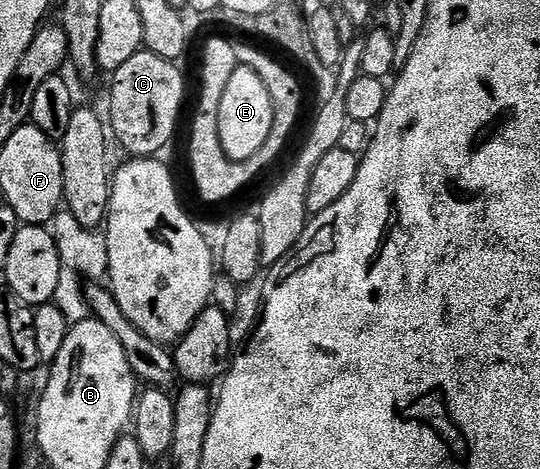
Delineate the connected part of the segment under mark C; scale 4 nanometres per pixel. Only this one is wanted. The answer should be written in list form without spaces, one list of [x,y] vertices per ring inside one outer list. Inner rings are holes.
[[[145,48],[126,60],[122,67],[113,71],[112,86],[108,90],[108,97],[111,100],[110,116],[114,124],[114,132],[129,155],[133,157],[159,155],[158,152],[173,138],[186,90],[184,76],[178,67],[176,62],[168,61],[156,53],[150,53]]]

